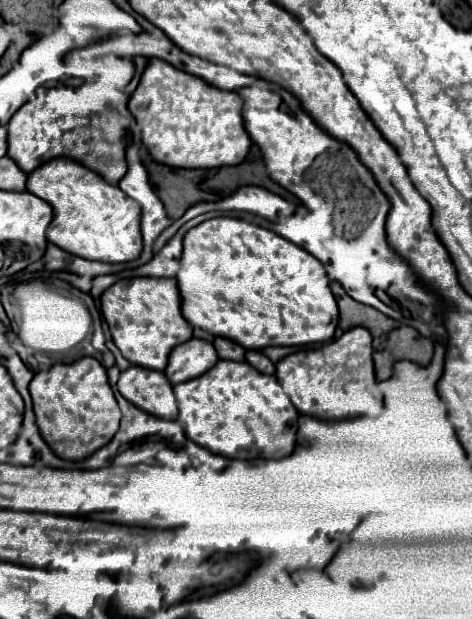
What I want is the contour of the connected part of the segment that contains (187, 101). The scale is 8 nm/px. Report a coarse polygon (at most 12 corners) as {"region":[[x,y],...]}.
{"region":[[149,59],[129,111],[169,167],[239,165],[241,97]]}

